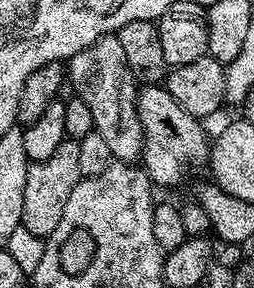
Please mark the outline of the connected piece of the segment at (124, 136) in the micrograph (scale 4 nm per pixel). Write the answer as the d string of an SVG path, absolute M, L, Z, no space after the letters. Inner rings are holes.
M115 35L100 37L89 47L83 47L74 57L67 62L67 81L71 86L72 92L91 110L94 130L103 135L103 139L111 147L111 155L118 161L133 163L142 156L145 147L145 136L143 127L139 123L137 114L137 90L139 82L133 78L133 72L127 67L127 55L123 52L123 47L119 44L119 39Z

